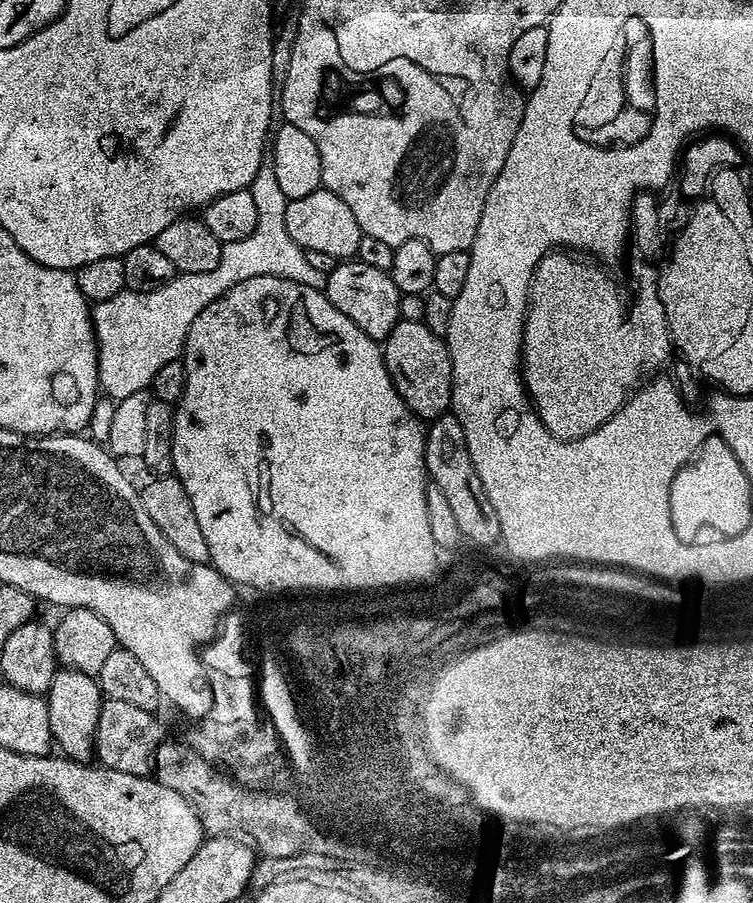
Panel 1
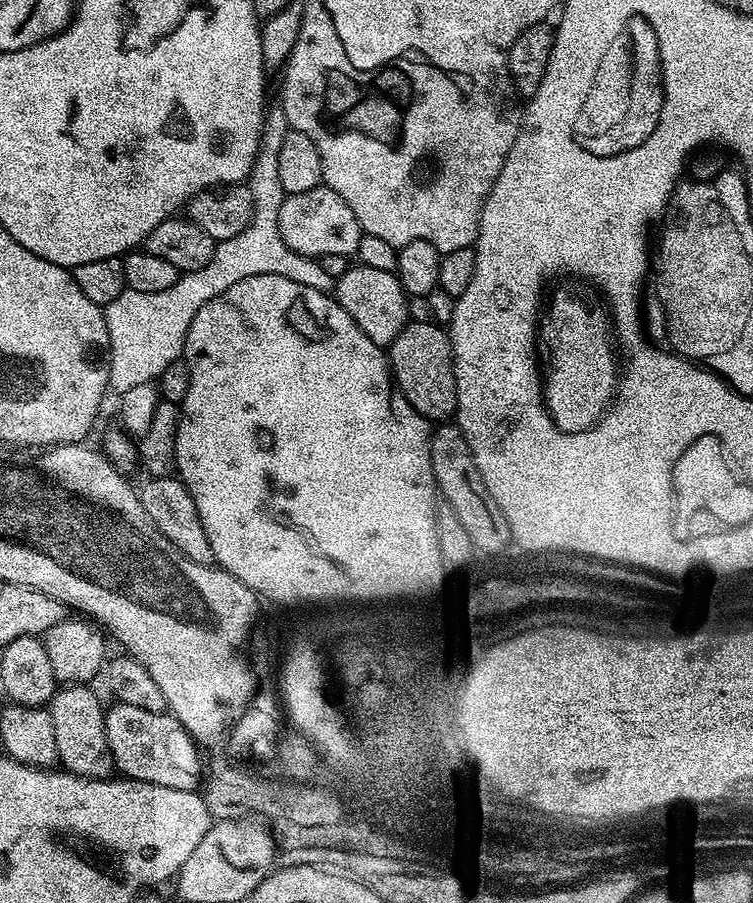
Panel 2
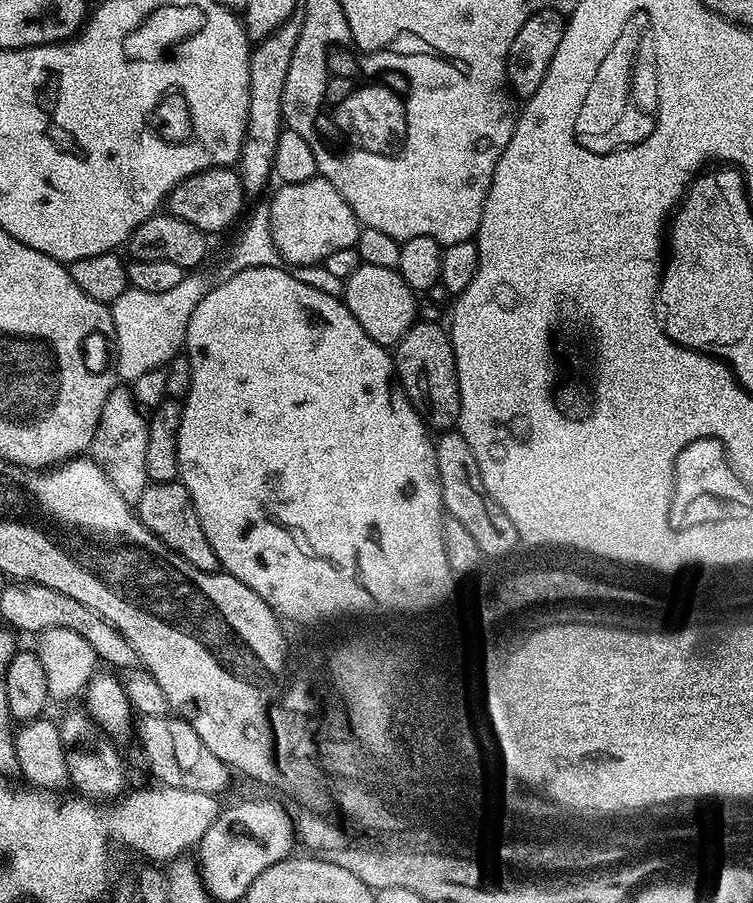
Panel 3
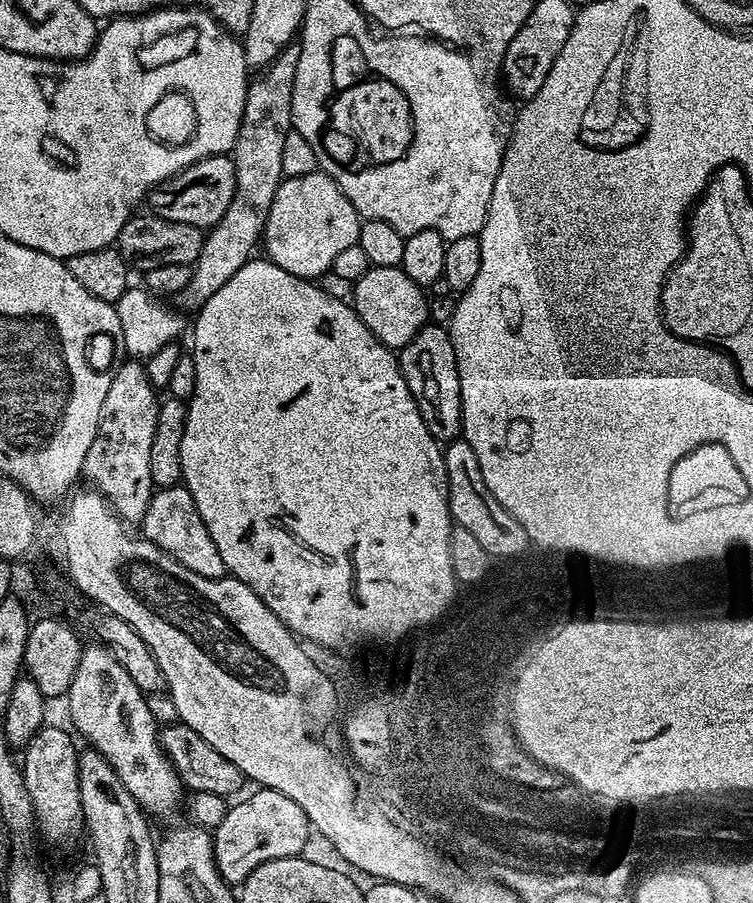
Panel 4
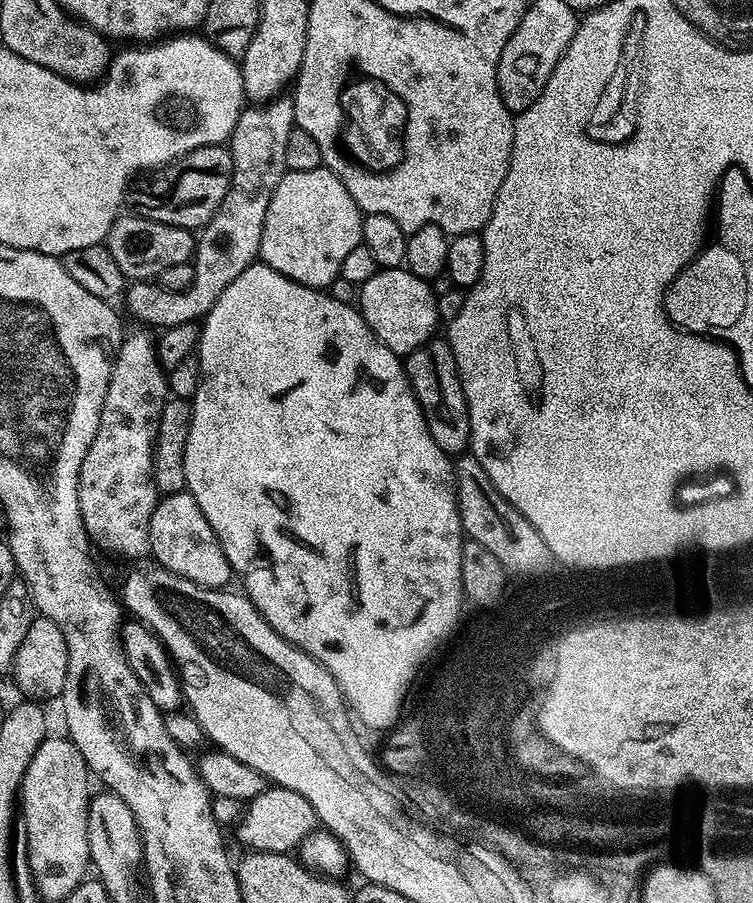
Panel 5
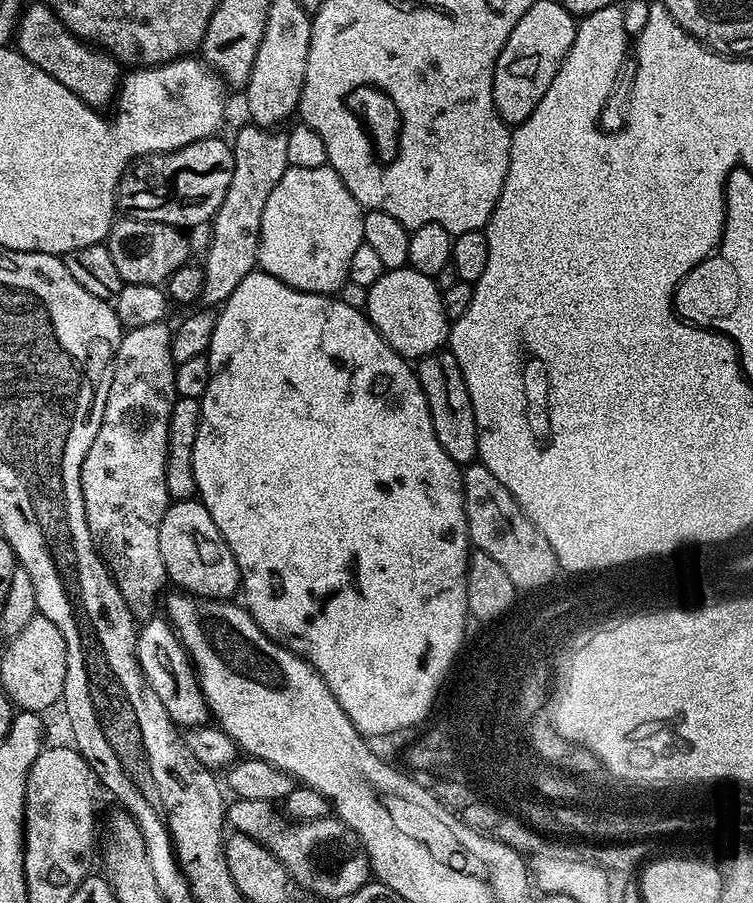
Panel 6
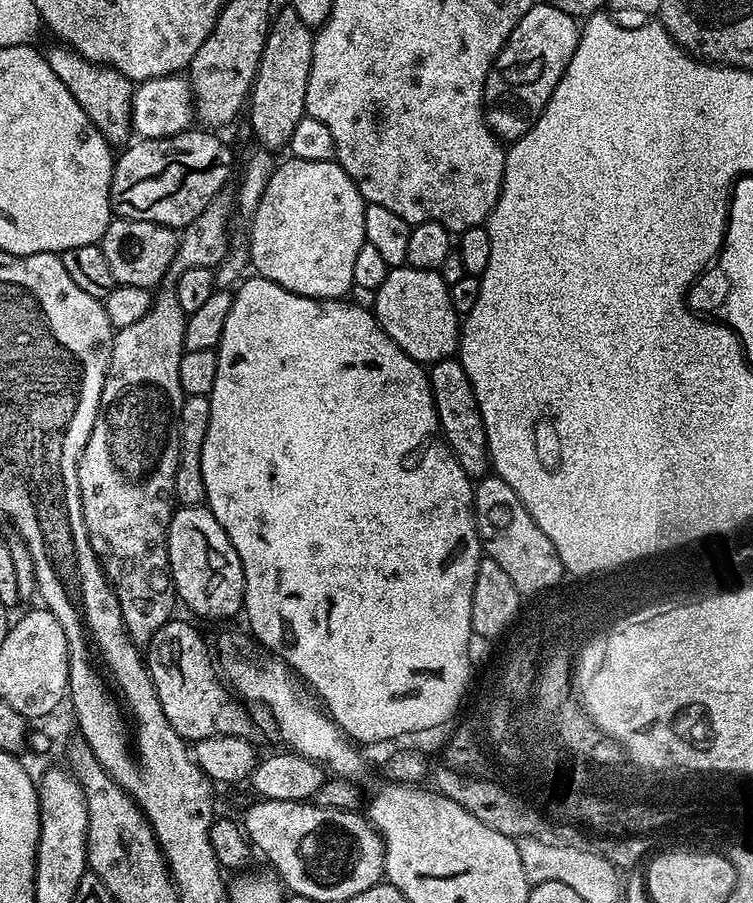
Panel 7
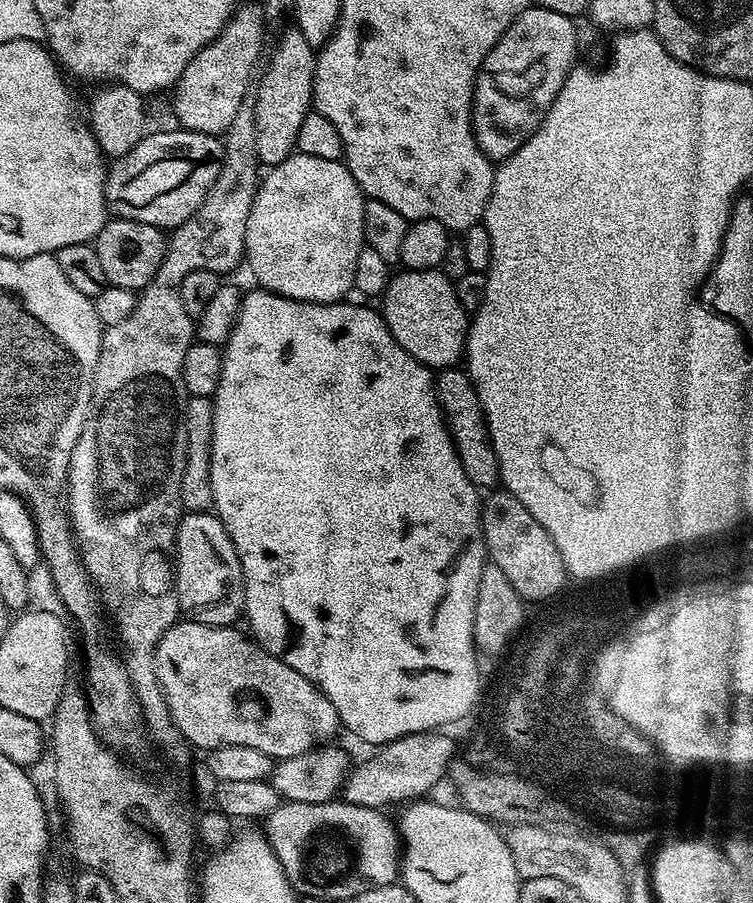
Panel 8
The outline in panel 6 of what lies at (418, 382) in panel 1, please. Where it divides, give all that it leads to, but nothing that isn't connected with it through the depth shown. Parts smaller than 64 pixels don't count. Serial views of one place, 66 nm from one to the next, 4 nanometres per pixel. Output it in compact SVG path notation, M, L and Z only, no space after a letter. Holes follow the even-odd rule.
M447 350L431 352L428 356L419 357L415 365L416 377L426 394L426 402L430 406L430 422L434 422L434 434L450 454L454 463L467 466L477 459L478 438L476 437L476 423L474 410L470 402L470 394L466 390L466 382L462 378L462 370L454 358L454 354Z

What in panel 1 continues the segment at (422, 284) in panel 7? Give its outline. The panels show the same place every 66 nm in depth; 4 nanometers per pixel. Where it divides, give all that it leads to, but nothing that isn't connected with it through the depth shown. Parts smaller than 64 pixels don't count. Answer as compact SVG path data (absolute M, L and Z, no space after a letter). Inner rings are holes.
M340 262L326 276L326 295L328 301L350 322L357 324L369 338L377 342L387 340L394 326L400 321L400 297L398 286L394 286L388 272L378 270L378 266L366 266L359 262Z

